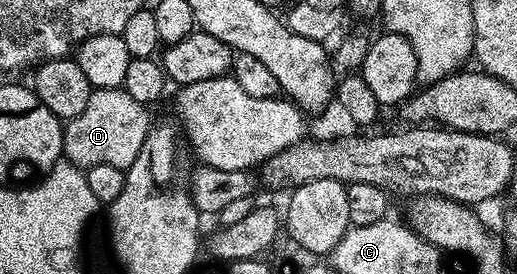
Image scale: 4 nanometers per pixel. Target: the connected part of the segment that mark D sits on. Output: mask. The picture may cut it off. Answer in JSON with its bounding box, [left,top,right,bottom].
[63,88,153,171]

